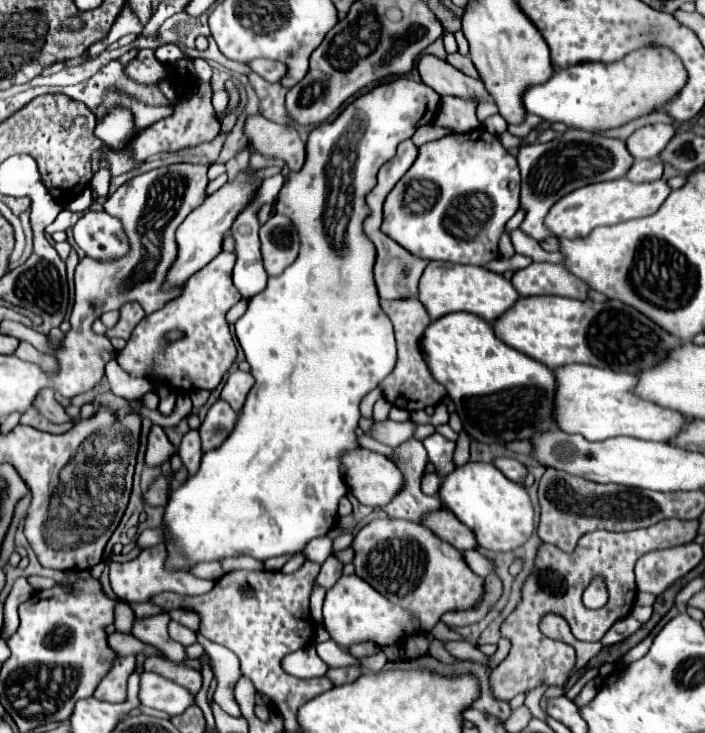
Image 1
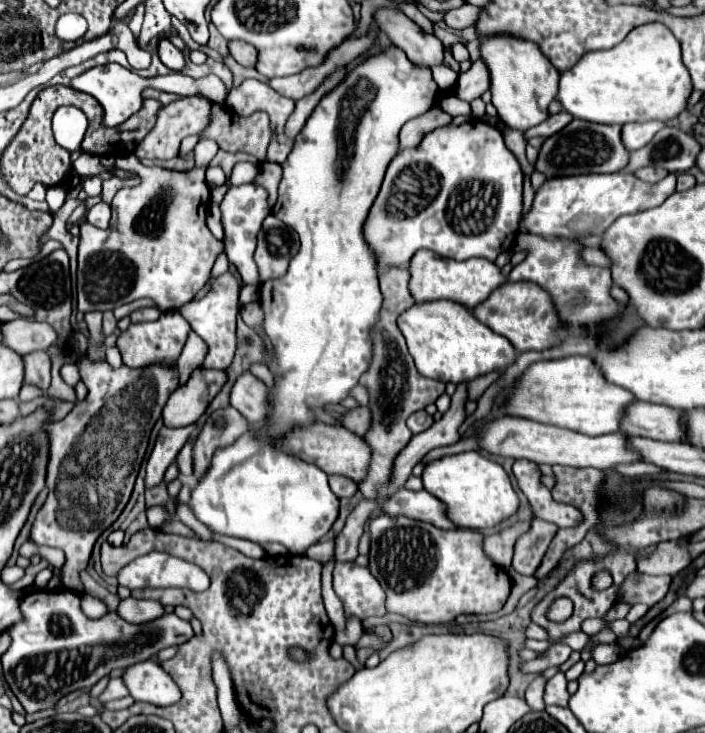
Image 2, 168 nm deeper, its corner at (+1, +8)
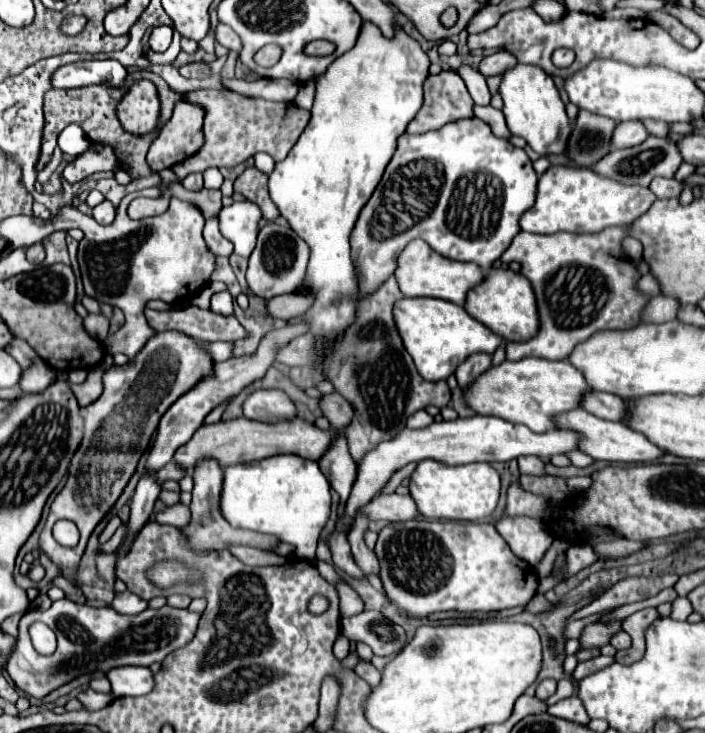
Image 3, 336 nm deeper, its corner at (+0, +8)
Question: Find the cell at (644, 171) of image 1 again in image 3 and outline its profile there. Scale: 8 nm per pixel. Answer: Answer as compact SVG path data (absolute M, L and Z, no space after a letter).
M654 177L650 183L650 191L658 197L658 199L666 199L666 197L678 197L682 191L682 183L676 179L666 179L666 177Z

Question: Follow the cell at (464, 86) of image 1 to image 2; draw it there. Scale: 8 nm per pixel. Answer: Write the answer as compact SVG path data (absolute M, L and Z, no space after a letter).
M379 7L373 13L373 21L413 63L425 67L443 63L443 43L435 35L425 33L399 9Z

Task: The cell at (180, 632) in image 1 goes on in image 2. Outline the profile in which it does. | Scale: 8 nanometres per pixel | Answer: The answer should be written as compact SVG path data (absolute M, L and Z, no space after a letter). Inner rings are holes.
M65 589L55 593L33 591L23 599L21 611L25 621L9 629L13 643L1 655L1 663L5 681L27 713L49 709L71 691L91 689L113 669L123 669L139 661L147 661L161 649L181 645L195 635L189 621L179 619L175 613L165 613L141 625L127 623L117 613L107 613L101 619L89 619L81 611L81 597ZM133 639L135 653L123 651Z

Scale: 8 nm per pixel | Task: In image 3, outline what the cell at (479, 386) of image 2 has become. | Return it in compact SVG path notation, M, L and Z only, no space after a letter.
M608 227L594 235L576 235L576 233L554 233L554 235L534 235L518 233L510 247L504 251L502 261L518 261L520 273L530 279L540 313L540 331L534 339L526 343L506 343L506 359L518 361L524 357L542 357L542 359L568 359L572 349L592 337L596 331L606 329L630 329L638 325L640 311L646 305L646 297L634 289L638 273L632 267L630 259L622 253L622 239L626 227Z

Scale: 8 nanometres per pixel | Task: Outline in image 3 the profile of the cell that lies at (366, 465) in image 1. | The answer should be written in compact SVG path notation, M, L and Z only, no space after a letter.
M240 417L234 421L202 425L186 445L178 447L174 459L188 471L202 457L214 457L220 461L222 467L234 465L234 463L260 461L260 459L284 455L284 453L292 453L292 455L300 455L310 461L318 461L318 457L322 457L326 453L326 449L330 449L338 437L340 437L338 429L332 429L332 427L320 429L314 423L300 419L300 417L290 419L290 421L278 421L278 423L260 423L260 421Z

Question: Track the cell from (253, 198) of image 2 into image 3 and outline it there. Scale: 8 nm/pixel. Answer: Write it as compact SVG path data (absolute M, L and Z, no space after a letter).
M250 201L232 203L230 207L220 209L218 219L222 235L234 245L234 255L248 259L256 247L258 223L262 219L260 207Z

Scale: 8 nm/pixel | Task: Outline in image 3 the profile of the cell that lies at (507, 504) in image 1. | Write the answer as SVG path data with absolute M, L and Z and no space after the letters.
M434 459L420 461L410 481L410 495L414 497L418 511L428 519L448 521L482 521L490 517L500 499L500 473L490 463L446 465Z

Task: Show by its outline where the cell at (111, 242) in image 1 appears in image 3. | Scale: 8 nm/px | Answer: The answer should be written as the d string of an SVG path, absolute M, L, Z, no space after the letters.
M102 201L100 205L94 207L94 219L100 223L100 225L110 225L114 221L114 215L116 215L116 209L110 201Z

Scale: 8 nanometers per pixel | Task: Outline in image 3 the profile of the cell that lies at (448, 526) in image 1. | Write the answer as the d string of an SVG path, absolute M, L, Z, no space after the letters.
M376 495L368 505L364 505L360 511L368 513L372 521L386 519L386 521L408 521L416 519L420 515L414 499L410 495Z

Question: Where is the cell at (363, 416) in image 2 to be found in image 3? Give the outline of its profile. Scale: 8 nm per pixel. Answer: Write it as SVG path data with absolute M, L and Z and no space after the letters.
M340 393L324 395L320 407L322 407L322 413L330 421L332 427L346 429L352 423L352 407Z

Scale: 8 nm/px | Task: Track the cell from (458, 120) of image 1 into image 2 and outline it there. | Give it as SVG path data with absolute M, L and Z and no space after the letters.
M475 61L471 63L471 69L467 73L461 73L459 75L459 81L457 81L457 97L471 103L473 99L481 97L481 93L485 93L489 89L489 69L485 63Z

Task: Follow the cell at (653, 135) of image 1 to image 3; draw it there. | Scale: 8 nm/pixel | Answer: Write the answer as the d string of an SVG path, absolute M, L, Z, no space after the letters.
M640 121L618 123L618 127L614 129L614 135L612 135L612 145L616 149L626 149L626 147L634 147L634 145L644 143L646 137L648 137L648 131Z

